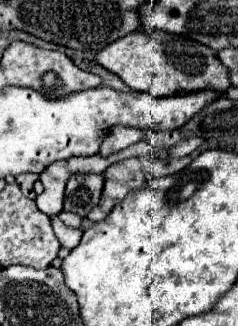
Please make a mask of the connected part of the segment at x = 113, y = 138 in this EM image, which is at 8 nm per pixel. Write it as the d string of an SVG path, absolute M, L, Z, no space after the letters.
M112 126L108 130L108 134L104 136L104 142L100 146L100 154L114 154L114 152L120 152L122 148L138 142L144 138L144 130L136 130L136 128L128 128L128 126Z

